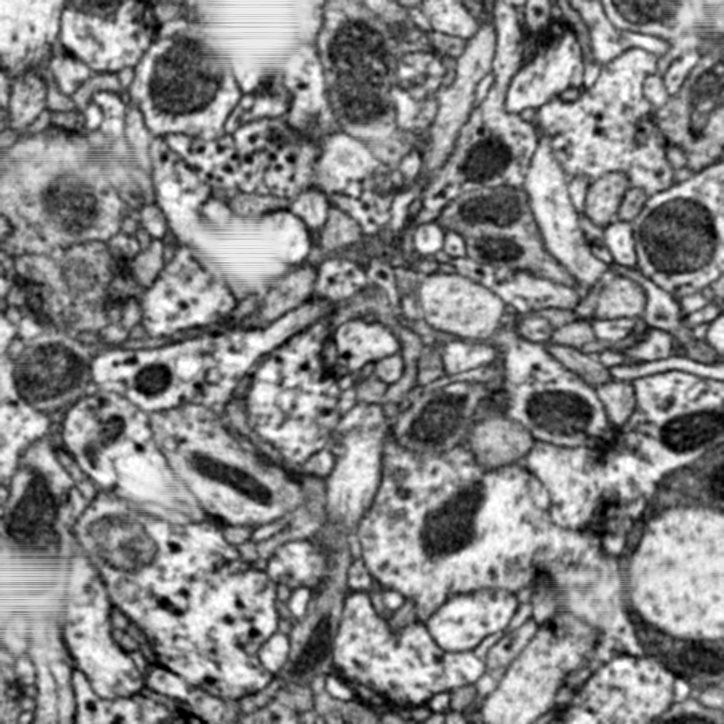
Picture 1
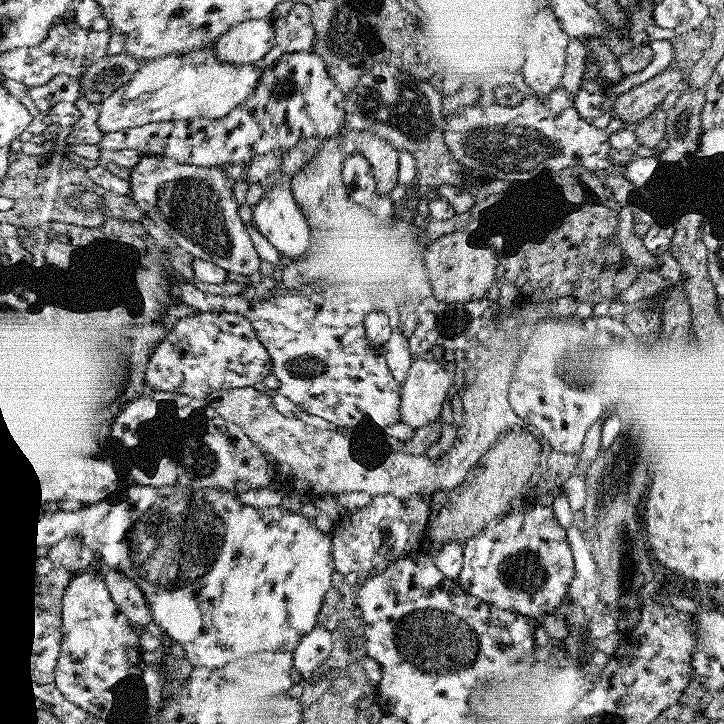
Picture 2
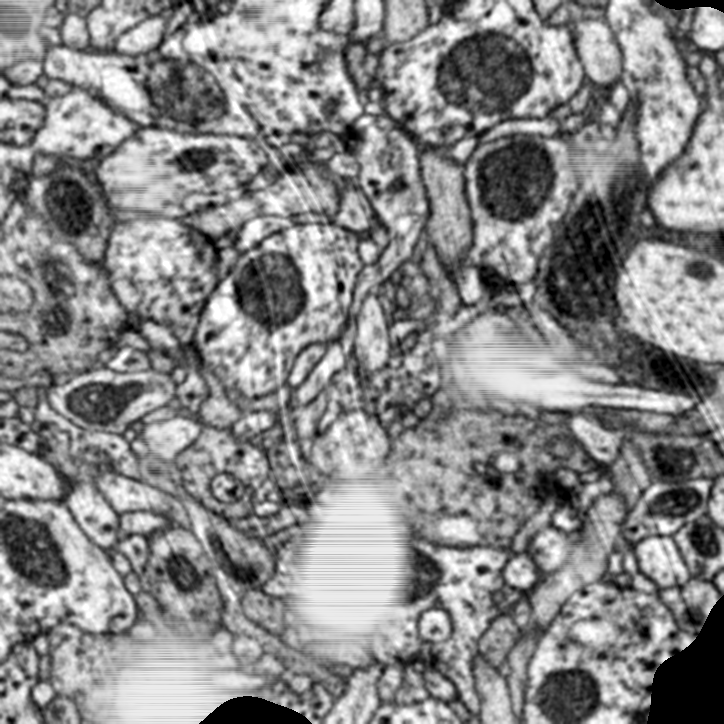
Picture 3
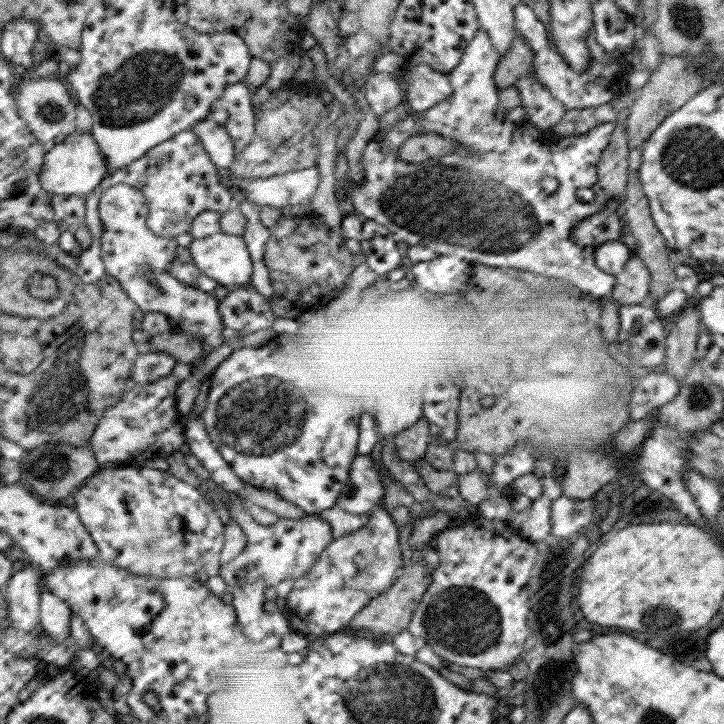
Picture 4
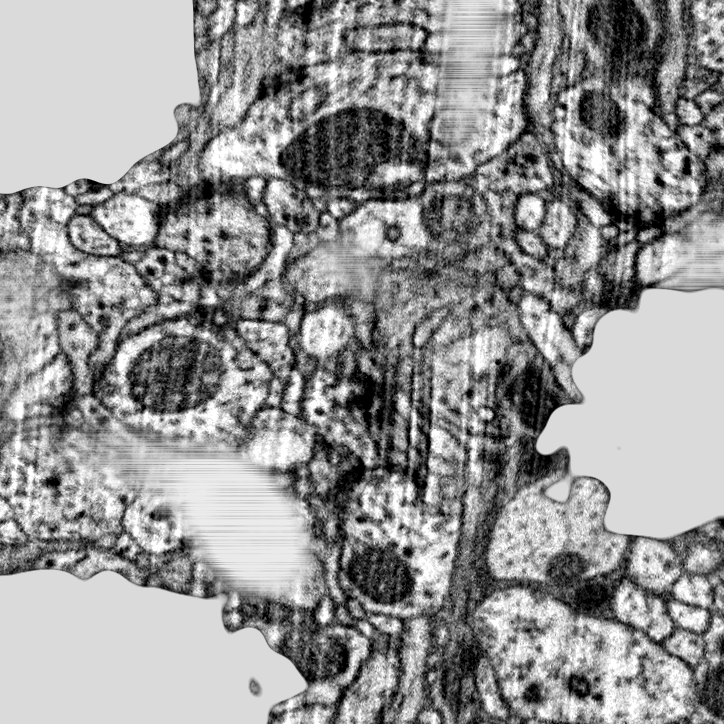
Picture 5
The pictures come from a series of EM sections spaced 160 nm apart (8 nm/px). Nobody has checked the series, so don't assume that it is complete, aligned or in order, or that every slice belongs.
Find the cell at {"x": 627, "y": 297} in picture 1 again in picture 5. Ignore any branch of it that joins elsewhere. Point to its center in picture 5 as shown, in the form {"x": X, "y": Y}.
{"x": 560, "y": 221}

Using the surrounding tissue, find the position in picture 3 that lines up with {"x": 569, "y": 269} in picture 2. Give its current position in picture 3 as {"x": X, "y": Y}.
{"x": 481, "y": 462}

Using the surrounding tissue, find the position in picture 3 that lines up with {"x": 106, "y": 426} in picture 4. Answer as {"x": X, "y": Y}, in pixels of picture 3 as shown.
{"x": 117, "y": 250}

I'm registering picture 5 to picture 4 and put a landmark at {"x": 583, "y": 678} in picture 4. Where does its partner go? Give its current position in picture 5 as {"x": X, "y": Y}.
{"x": 501, "y": 632}

